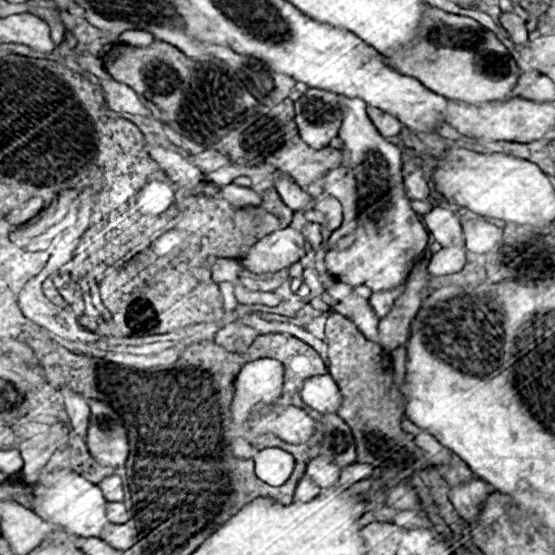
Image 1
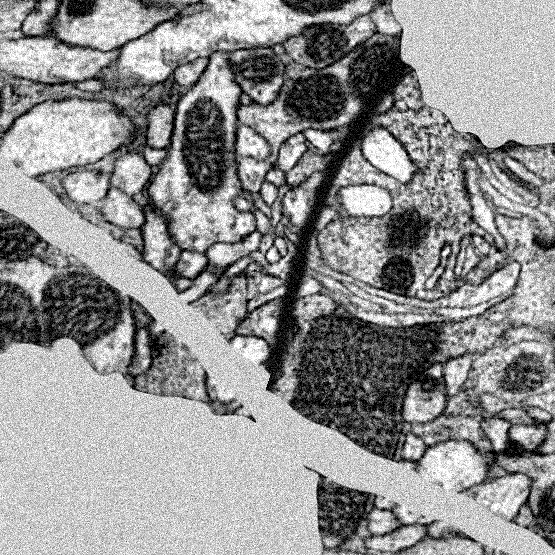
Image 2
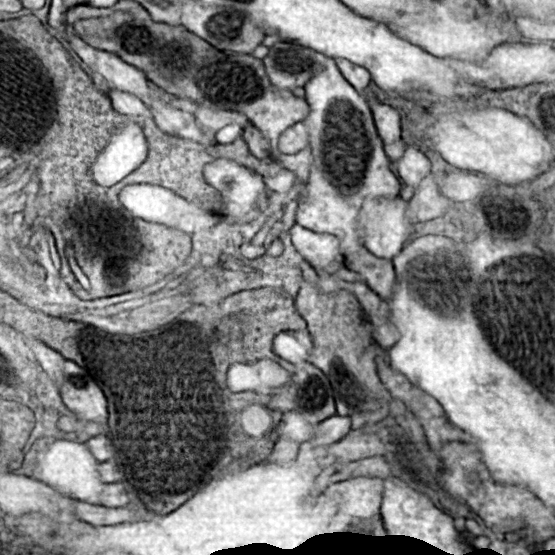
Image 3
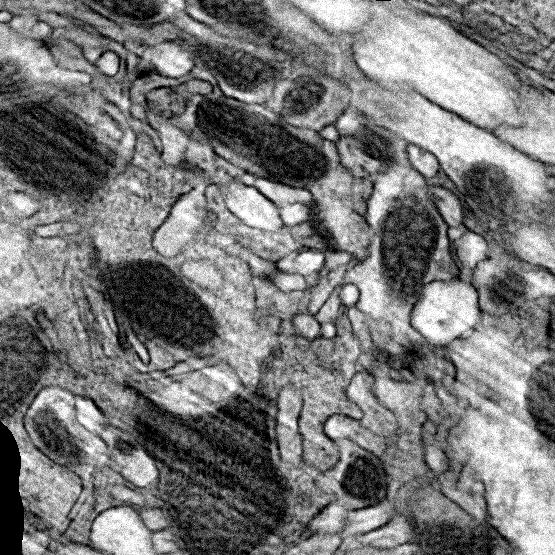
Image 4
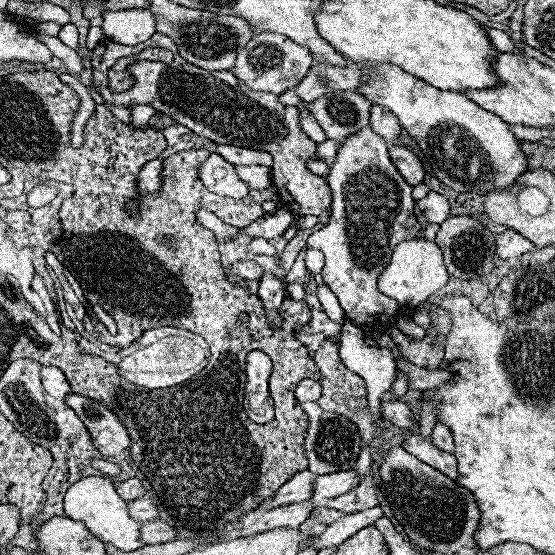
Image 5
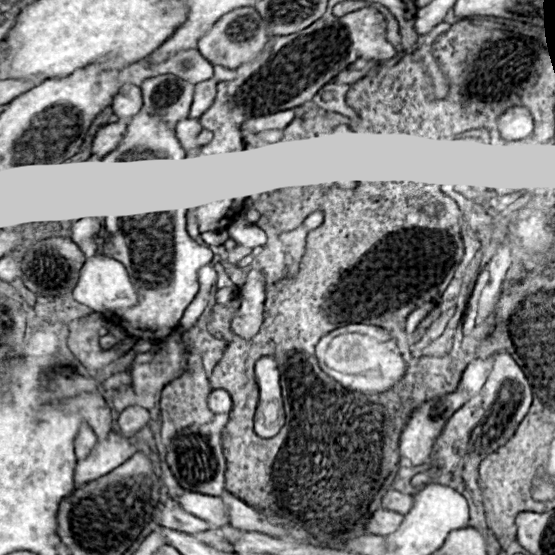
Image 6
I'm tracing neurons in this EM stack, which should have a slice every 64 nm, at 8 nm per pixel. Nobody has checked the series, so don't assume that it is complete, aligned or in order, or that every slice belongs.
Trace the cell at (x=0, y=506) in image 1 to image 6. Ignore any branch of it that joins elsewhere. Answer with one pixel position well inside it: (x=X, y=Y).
(x=464, y=551)

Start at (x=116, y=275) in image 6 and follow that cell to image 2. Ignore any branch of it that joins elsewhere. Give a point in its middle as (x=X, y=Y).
(x=162, y=254)

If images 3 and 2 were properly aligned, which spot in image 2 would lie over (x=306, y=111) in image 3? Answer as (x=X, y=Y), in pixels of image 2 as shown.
(x=242, y=116)

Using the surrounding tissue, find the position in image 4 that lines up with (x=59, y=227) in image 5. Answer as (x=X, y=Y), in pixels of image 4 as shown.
(x=94, y=256)

